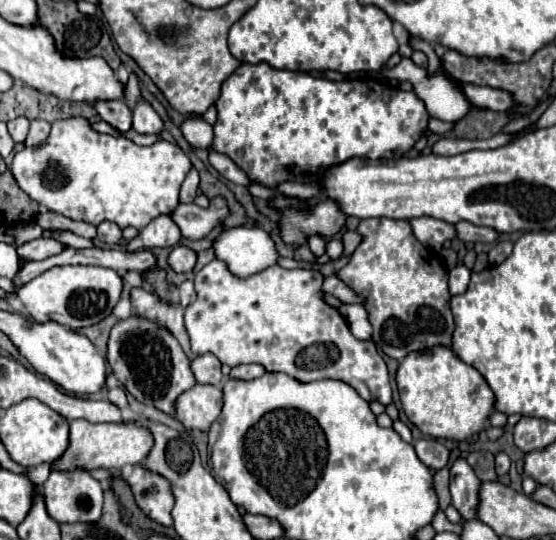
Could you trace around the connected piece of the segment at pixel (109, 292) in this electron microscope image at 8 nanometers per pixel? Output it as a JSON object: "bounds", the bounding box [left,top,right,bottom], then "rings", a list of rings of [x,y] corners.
{"bounds":[18,266,122,330],"rings":[[[56,266],[36,276],[18,290],[18,298],[24,302],[28,314],[36,322],[54,320],[72,330],[80,330],[98,324],[110,316],[122,292],[122,278],[112,268],[102,266]]]}

